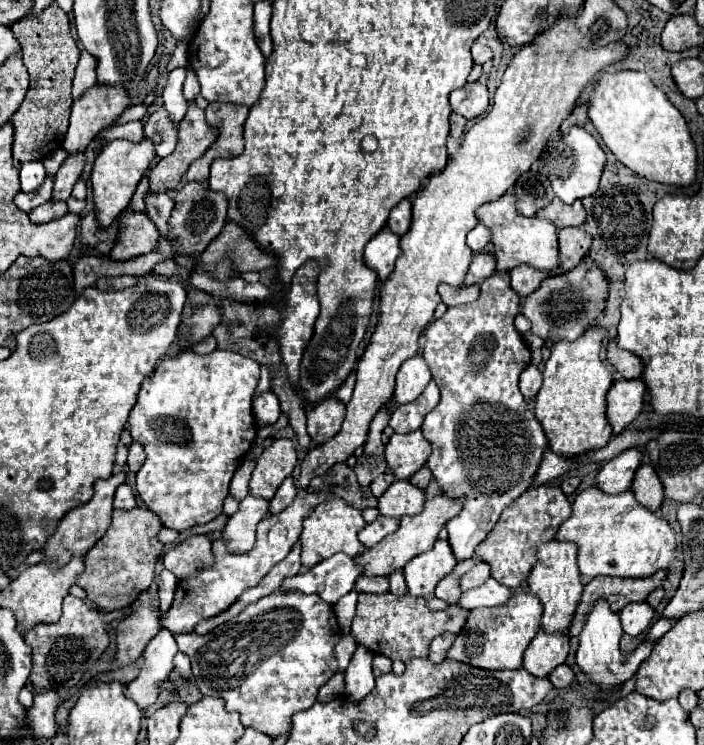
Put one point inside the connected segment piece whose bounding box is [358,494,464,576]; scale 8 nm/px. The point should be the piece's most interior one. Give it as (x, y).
(415, 534)

